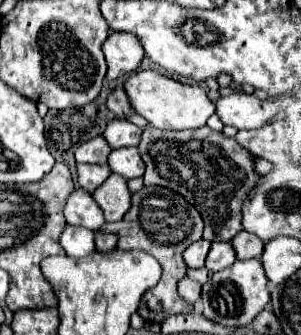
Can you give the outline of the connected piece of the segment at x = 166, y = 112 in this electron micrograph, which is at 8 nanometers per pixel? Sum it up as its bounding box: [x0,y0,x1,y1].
[124,71,214,129]

